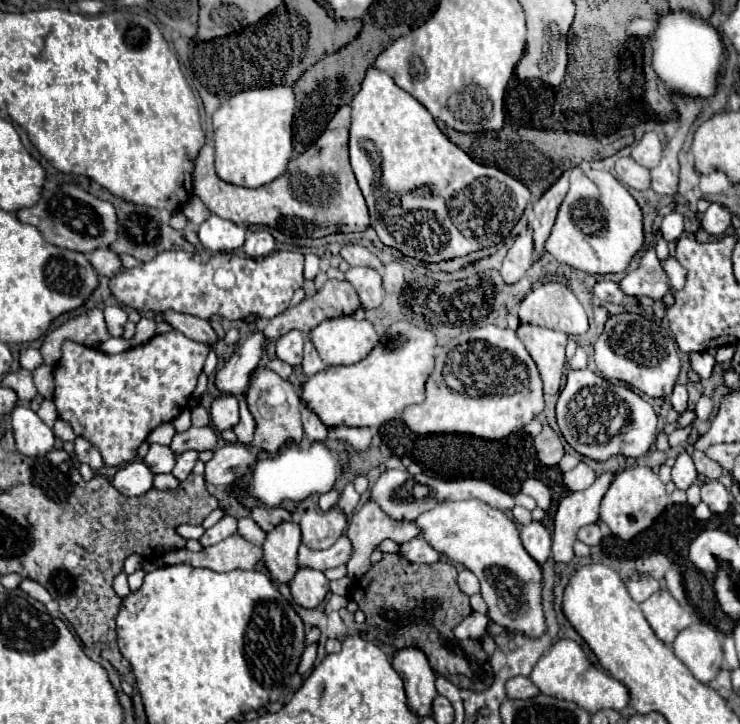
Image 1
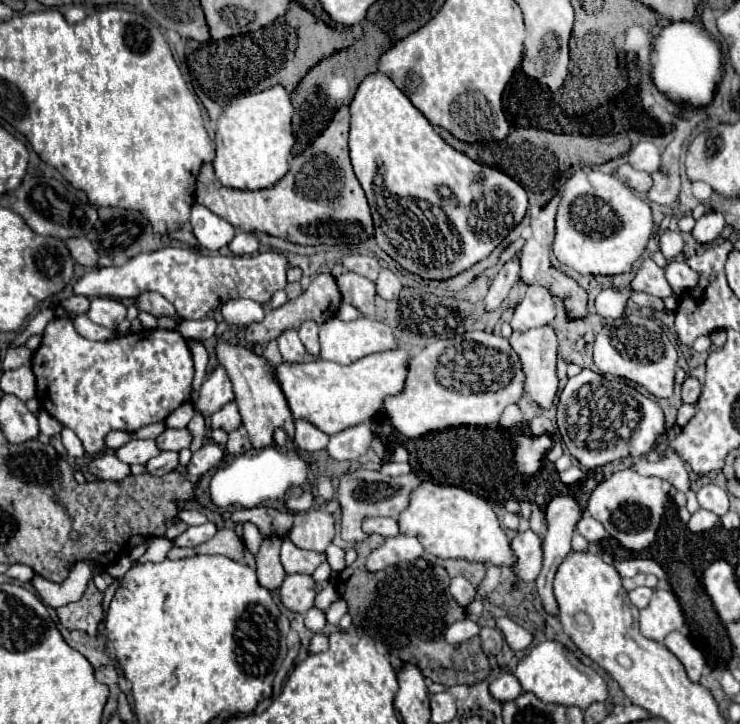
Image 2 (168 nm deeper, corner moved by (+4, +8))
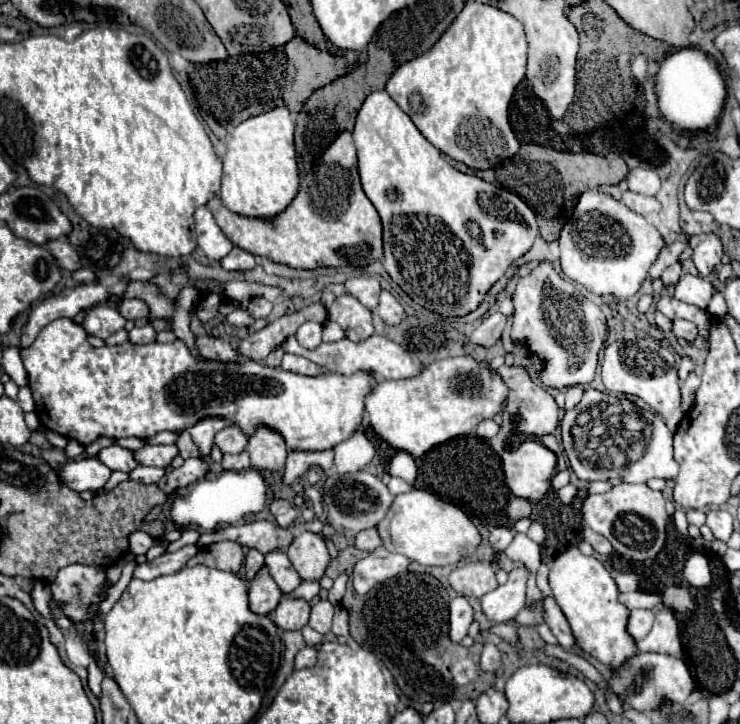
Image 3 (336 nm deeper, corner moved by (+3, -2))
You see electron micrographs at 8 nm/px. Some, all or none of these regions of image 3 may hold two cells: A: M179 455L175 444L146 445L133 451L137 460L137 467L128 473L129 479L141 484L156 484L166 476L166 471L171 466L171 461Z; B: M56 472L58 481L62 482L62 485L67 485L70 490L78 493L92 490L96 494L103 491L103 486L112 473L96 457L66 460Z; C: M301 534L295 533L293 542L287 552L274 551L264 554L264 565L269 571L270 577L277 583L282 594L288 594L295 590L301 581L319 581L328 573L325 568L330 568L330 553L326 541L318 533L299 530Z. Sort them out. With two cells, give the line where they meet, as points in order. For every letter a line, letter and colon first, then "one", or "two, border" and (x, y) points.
A: two, border (138, 465), (154, 465), (156, 467), (163, 467), (166, 470)
B: one
C: two, border (286, 552), (292, 567), (302, 580)

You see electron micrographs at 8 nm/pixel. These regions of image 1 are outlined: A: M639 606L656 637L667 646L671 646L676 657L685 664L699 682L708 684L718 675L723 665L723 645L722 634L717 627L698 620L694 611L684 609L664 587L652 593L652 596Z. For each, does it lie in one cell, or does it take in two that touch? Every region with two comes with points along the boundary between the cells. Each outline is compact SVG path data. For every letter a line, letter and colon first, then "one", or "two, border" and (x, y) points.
A: two, border (697, 619), (685, 627), (673, 639), (671, 645)

